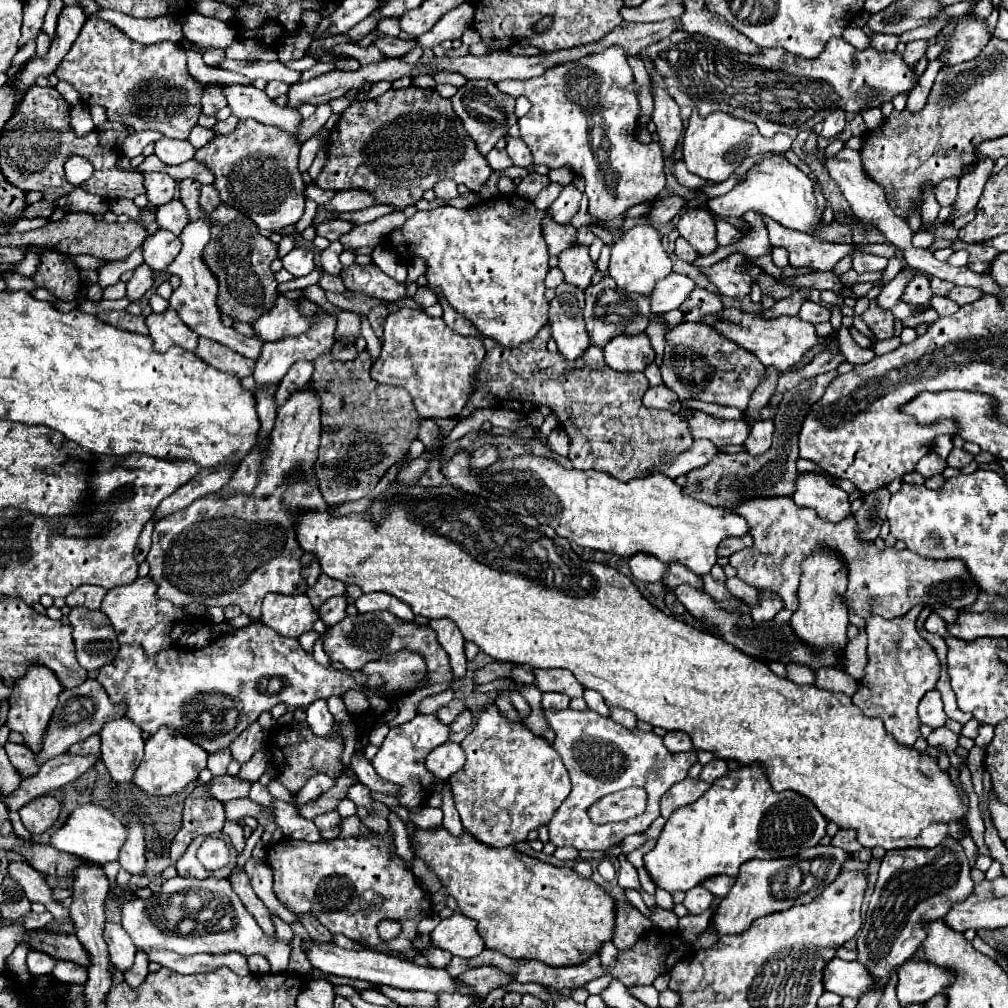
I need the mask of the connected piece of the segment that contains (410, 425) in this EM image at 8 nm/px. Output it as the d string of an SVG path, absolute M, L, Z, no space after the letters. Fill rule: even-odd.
M367 351L361 353L355 361L339 361L331 353L327 353L317 357L313 365L315 365L315 373L313 373L311 387L321 397L321 423L323 423L319 457L315 463L315 477L319 479L319 491L323 499L333 507L365 497L387 473L387 469L393 467L409 451L411 441L417 437L419 413L413 407L411 395L405 389L381 385L371 379L369 373L371 359ZM347 479L355 479L357 485L349 487Z

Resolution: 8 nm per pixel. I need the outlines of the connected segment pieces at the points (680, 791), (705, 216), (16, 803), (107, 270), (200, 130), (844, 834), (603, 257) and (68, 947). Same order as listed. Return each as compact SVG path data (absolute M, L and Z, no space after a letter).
M683 779L679 783L675 783L661 799L661 815L665 819L669 819L669 815L677 809L677 807L683 807L683 805L689 805L693 801L697 801L705 791L709 791L709 783L701 781L701 779Z
M685 209L677 223L677 231L701 255L709 255L717 249L715 221L707 209Z
M57 755L57 759L49 759L41 765L41 771L35 775L35 779L23 779L19 791L15 791L11 797L5 799L5 805L9 811L17 811L23 805L27 805L29 801L33 801L35 797L51 791L51 789L59 789L71 781L75 781L77 777L83 775L83 771L87 771L89 767L93 767L97 761L95 755L83 757L83 755Z
M141 247L137 251L133 251L127 259L115 261L115 263L107 263L99 269L99 287L109 287L115 285L119 281L119 277L127 271L133 271L137 265L143 263L143 255L141 255Z
M196 125L191 130L188 140L196 149L199 149L205 146L214 137L215 132L212 129L207 129L200 125Z
M839 829L839 833L833 837L831 841L833 847L839 847L839 849L845 849L849 853L855 853L861 849L861 843L857 841L857 835L853 829Z
M604 245L601 250L599 259L597 260L597 270L602 273L603 277L608 276L610 252L611 247L608 245Z
M37 931L31 935L33 949L43 951L51 955L57 961L71 961L75 965L87 967L89 965L89 955L85 955L85 949L81 943L77 943L75 935L63 935L63 933L47 933L47 931Z

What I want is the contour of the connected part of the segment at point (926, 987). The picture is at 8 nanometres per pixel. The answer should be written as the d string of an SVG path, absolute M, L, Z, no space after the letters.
M905 961L899 967L897 999L901 1007L909 1003L925 1003L943 993L955 981L955 973L929 961Z

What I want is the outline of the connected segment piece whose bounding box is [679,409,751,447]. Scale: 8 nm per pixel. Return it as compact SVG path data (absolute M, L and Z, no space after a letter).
M681 409L679 415L687 421L693 439L709 439L717 447L741 445L751 429L745 419L741 421L715 419L711 415L705 415L701 411L691 411L691 409Z

